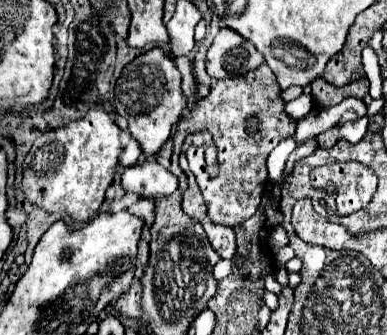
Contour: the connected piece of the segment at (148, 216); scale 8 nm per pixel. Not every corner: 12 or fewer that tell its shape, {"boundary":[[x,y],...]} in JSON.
{"boundary":[[135,201],[131,213],[145,221],[149,229],[155,219],[153,201]]}

